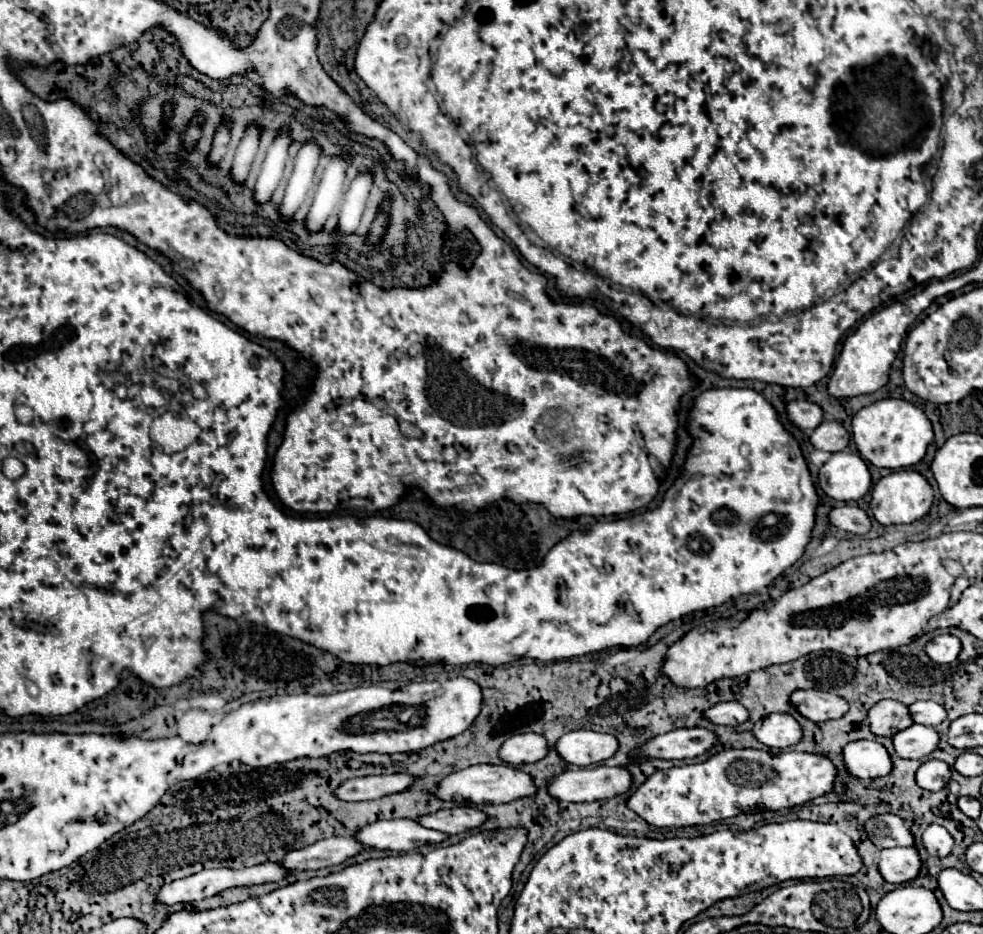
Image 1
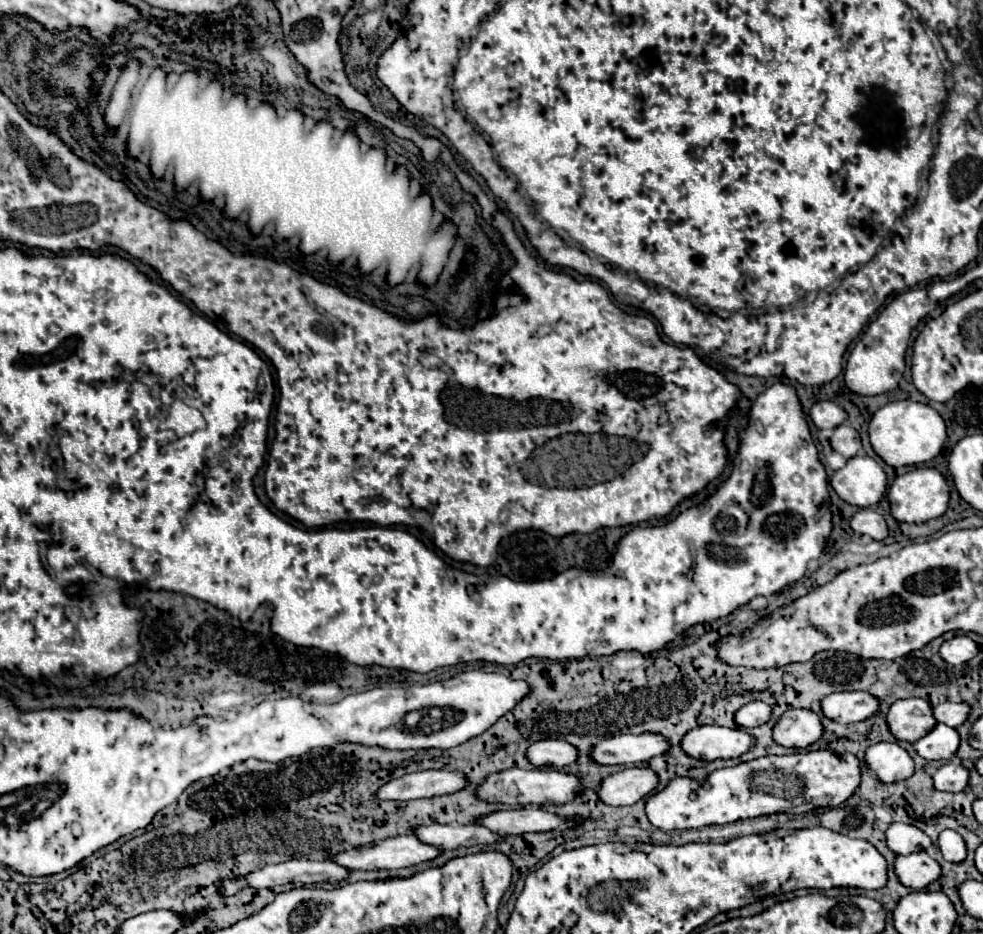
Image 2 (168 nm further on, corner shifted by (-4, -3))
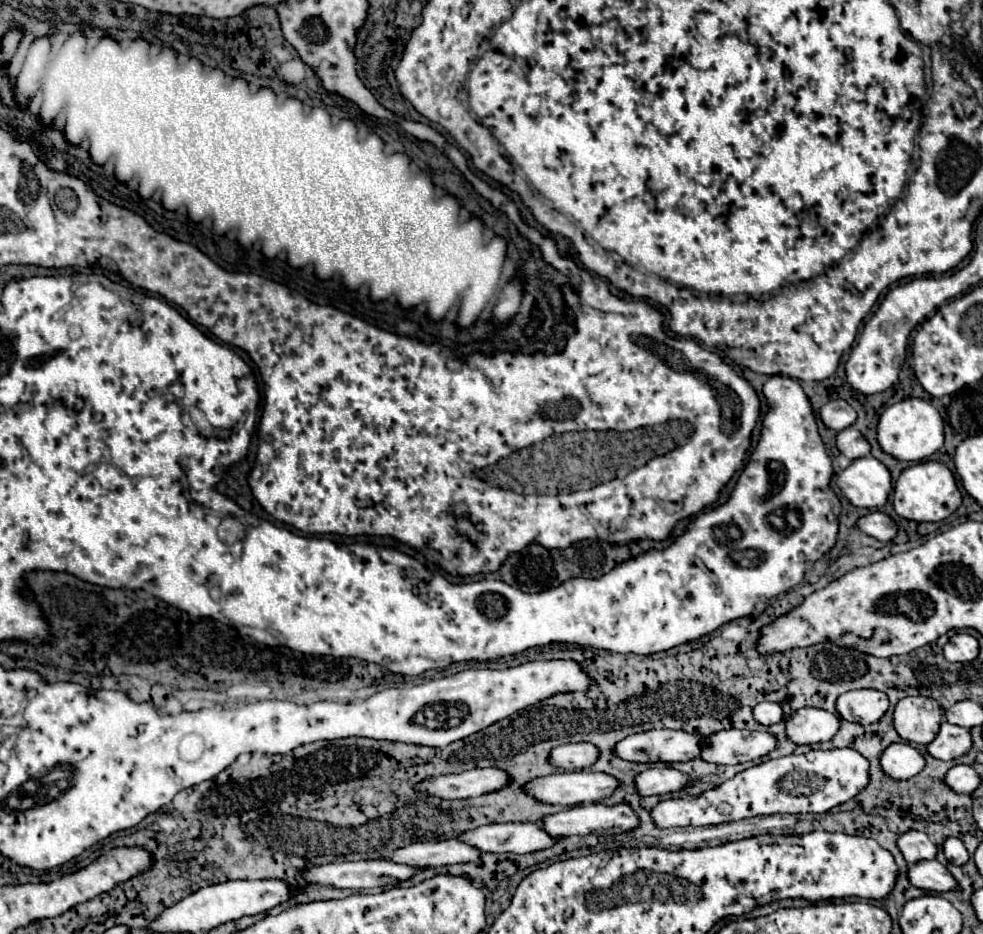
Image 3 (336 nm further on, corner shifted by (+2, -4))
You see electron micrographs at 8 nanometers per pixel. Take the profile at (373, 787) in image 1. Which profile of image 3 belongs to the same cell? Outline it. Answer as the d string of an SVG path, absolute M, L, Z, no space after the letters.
M475 768L459 774L441 774L415 784L415 792L431 794L443 800L481 796L503 788L509 782L507 772L497 768Z

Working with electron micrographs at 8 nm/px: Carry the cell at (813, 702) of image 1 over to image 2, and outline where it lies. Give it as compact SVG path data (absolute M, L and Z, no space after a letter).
M867 691L833 693L821 703L823 713L837 723L857 723L873 717L879 711L879 699Z

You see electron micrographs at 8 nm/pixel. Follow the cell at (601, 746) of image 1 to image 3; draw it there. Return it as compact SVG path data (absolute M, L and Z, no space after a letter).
M649 730L615 744L615 756L631 762L685 762L699 756L699 736L681 730Z

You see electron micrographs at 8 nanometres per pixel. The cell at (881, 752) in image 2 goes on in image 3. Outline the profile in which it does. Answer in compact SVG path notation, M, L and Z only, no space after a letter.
M891 744L883 754L879 756L881 770L895 780L909 780L911 776L919 774L925 766L923 756L909 744Z

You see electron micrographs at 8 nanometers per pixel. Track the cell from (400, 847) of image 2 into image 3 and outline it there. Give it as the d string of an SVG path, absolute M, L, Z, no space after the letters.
M443 840L443 842L413 842L403 846L403 850L395 850L385 860L423 868L423 866L445 866L457 862L475 862L481 856L481 850L463 844L459 840Z

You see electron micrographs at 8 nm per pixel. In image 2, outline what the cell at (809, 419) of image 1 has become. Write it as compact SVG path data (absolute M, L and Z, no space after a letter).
M819 401L811 407L811 419L819 429L835 429L847 421L847 411L833 401Z

